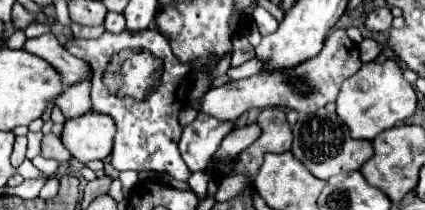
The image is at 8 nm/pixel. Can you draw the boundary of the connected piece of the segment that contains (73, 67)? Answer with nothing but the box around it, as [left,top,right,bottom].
[24,32,90,86]

